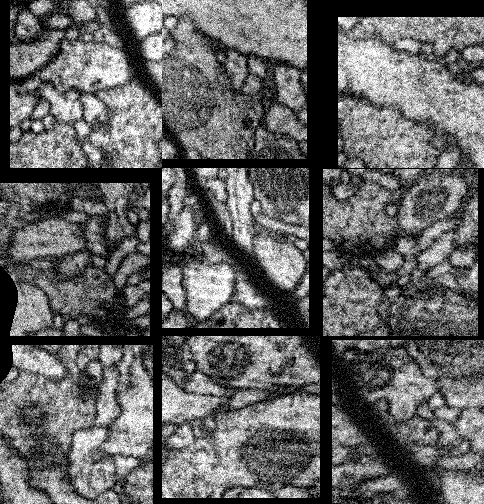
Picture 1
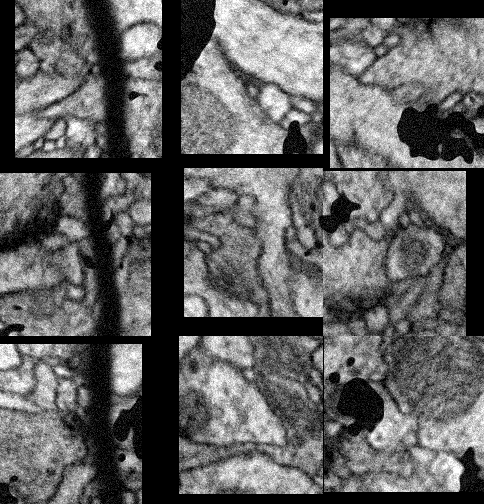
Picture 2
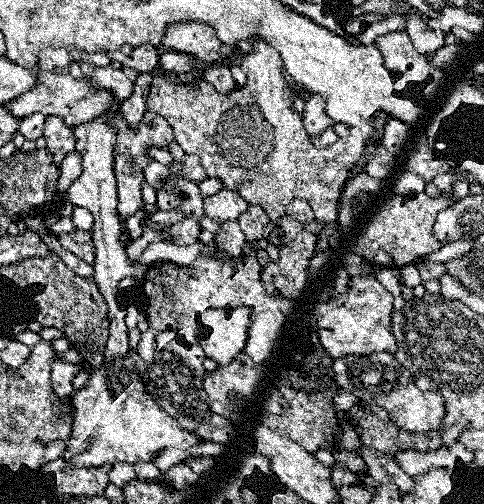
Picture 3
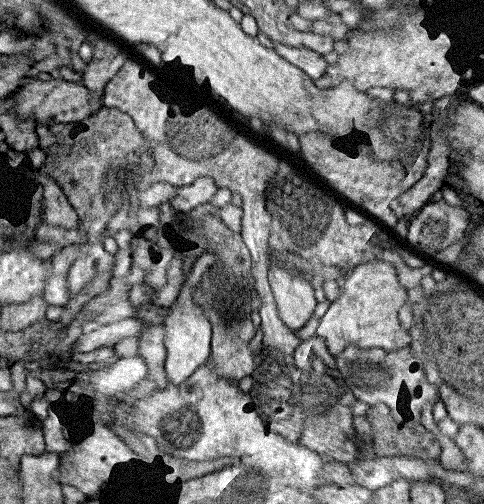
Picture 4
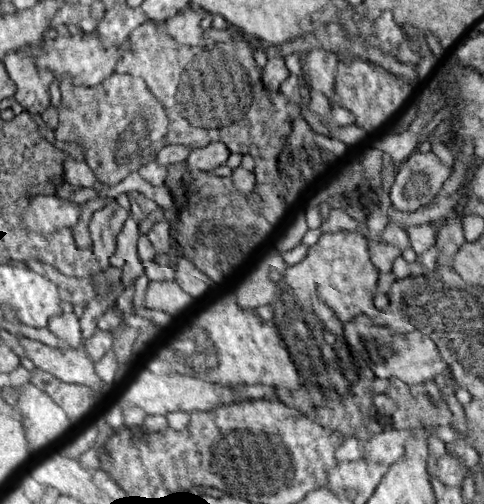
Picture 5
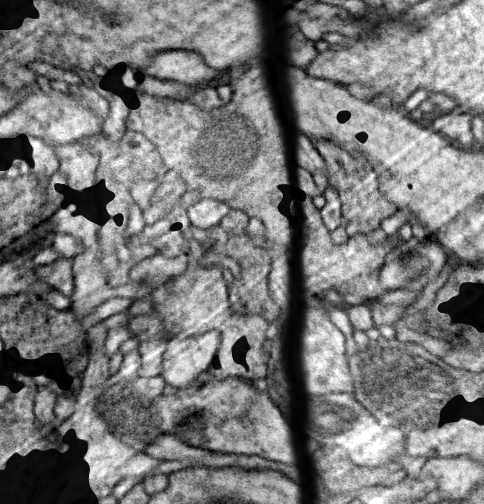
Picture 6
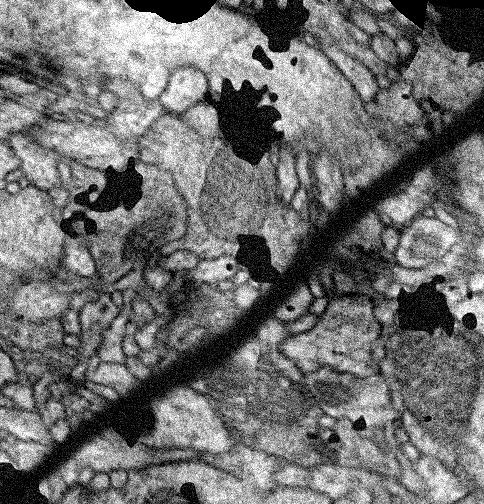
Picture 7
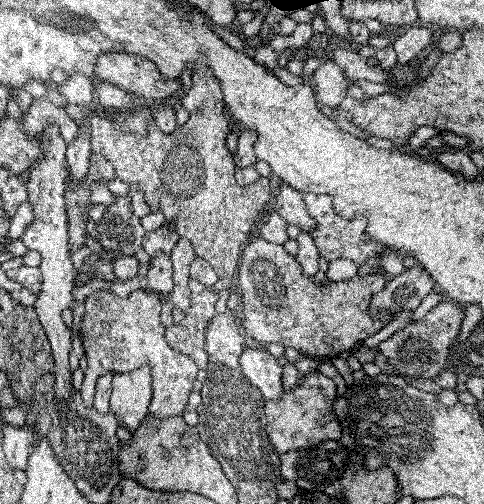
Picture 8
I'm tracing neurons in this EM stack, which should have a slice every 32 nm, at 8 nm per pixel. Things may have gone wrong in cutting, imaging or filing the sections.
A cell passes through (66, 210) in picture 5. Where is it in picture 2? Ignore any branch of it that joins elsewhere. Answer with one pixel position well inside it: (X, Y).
(30, 265)

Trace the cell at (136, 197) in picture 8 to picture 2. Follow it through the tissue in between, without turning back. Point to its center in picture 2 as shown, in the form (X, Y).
(115, 184)

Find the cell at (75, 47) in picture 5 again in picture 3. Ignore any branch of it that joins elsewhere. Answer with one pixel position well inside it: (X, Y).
(78, 101)

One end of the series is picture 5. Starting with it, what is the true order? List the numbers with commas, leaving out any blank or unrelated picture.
5, 7, 4, 1, 2, 6, 3, 8

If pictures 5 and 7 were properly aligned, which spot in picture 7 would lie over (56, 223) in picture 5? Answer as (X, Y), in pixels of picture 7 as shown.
(47, 309)

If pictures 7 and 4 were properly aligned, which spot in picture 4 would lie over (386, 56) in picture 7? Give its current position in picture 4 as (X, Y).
(331, 32)

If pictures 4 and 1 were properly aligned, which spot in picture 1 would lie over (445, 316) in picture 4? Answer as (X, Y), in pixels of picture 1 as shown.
(424, 315)

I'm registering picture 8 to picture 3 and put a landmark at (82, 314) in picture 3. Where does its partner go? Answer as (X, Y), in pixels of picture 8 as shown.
(28, 351)

